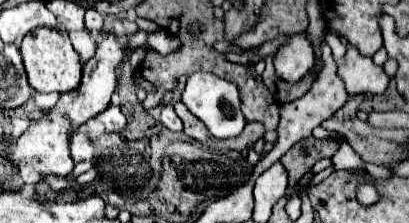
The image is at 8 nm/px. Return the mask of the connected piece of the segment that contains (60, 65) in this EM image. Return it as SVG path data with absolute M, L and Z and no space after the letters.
M38 27L38 29L34 29L34 33L28 33L22 39L20 53L22 53L22 59L24 59L24 67L26 67L26 73L28 73L30 87L34 91L66 93L66 91L72 91L80 85L82 63L80 63L78 53L74 51L66 31Z

